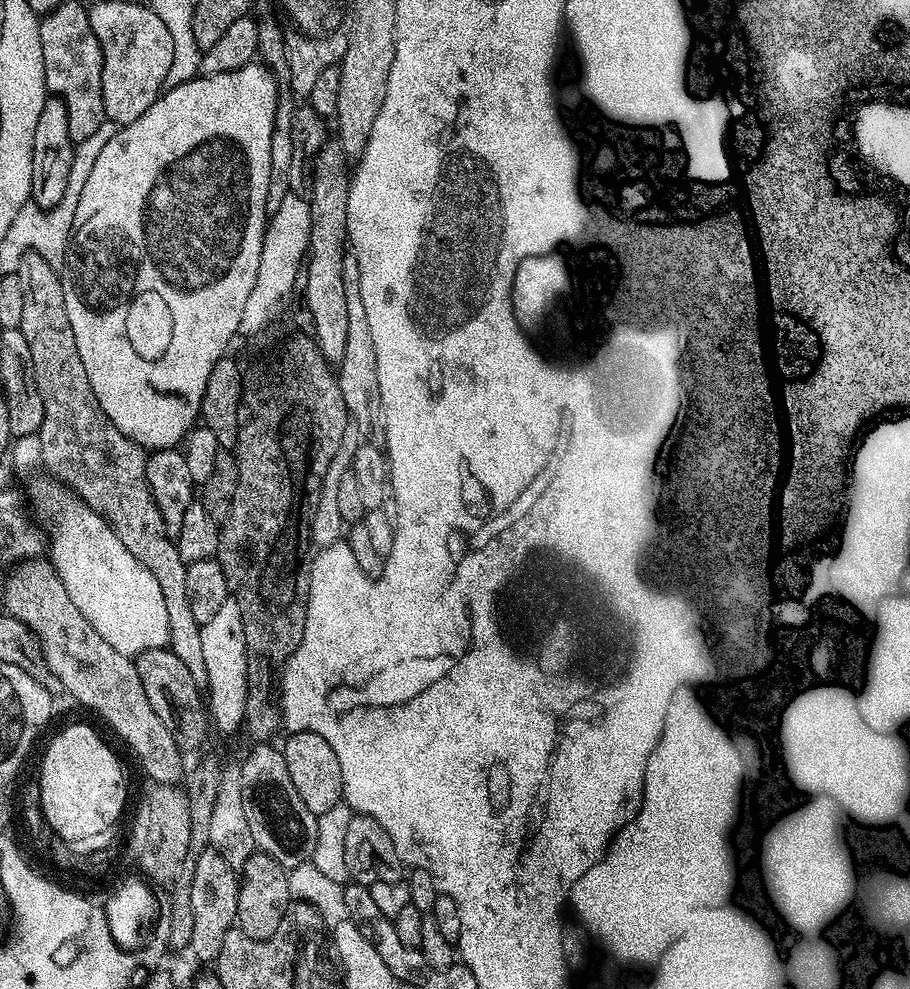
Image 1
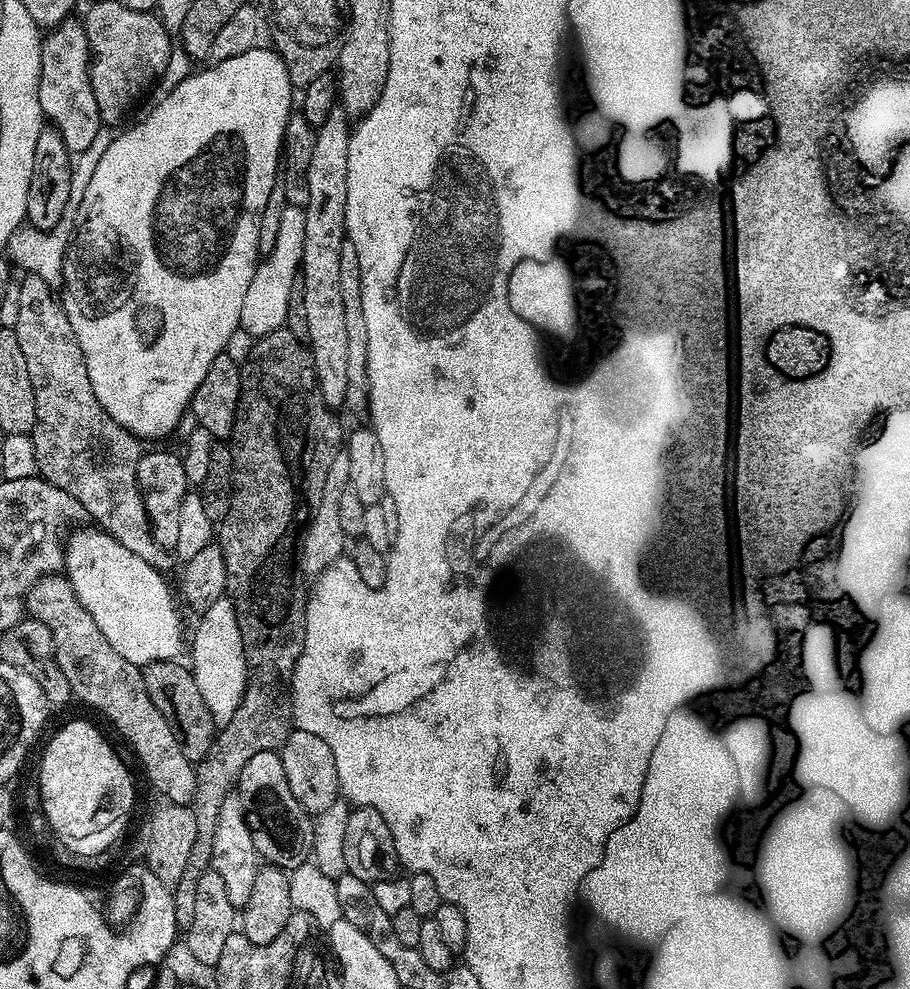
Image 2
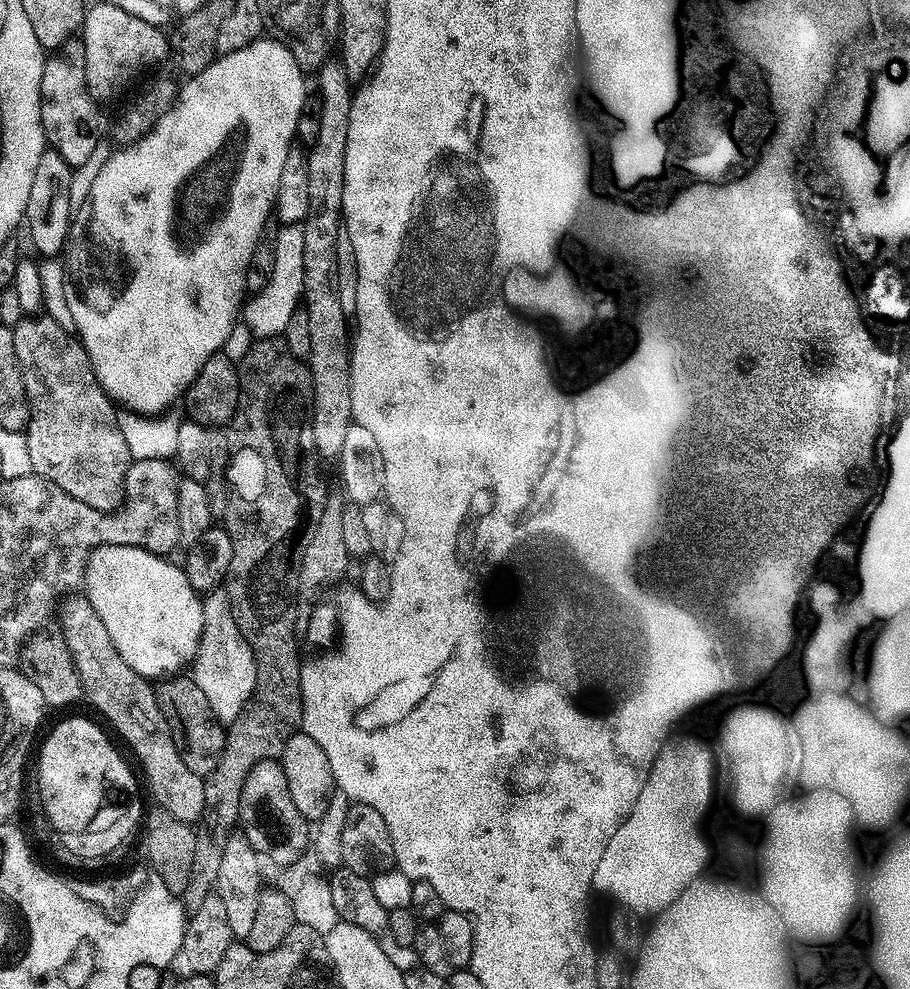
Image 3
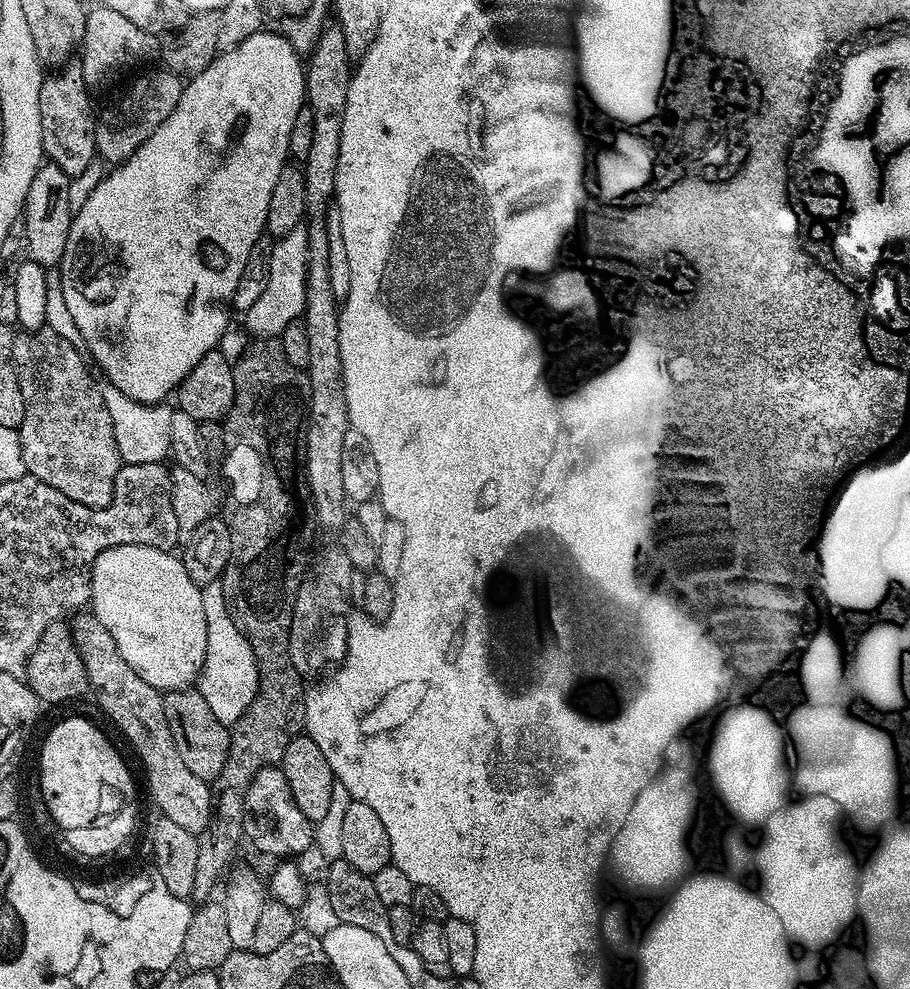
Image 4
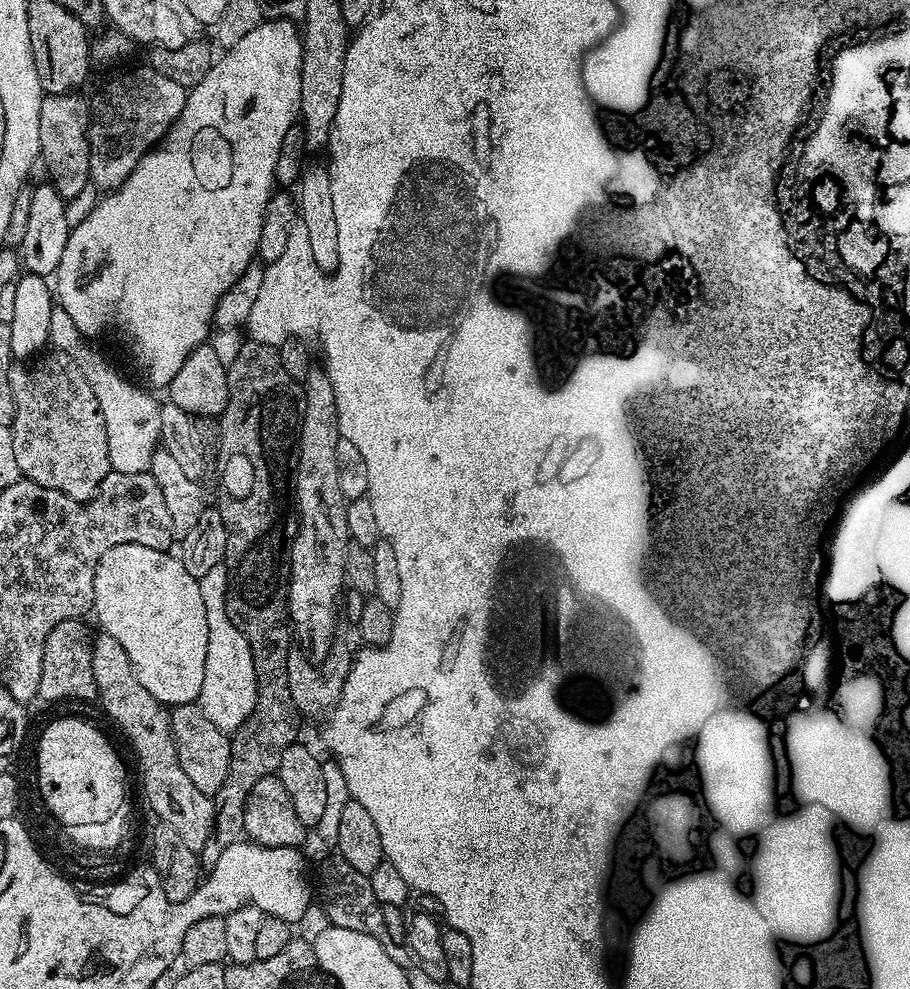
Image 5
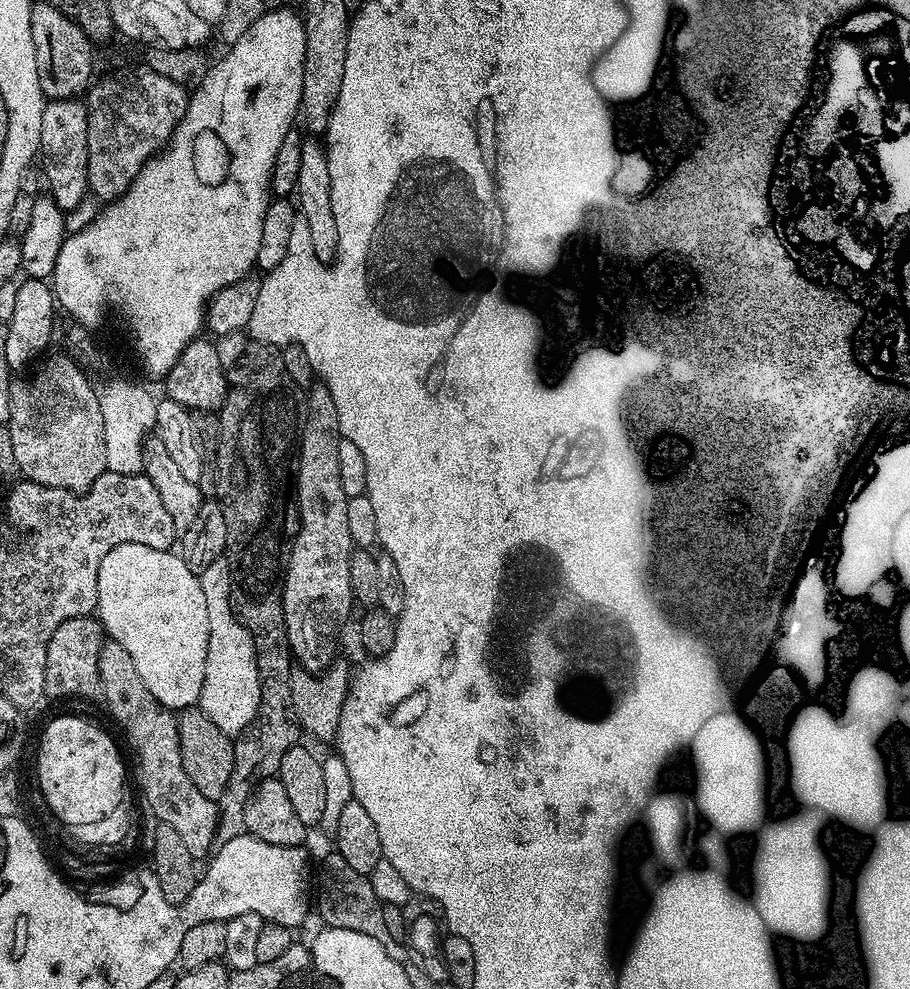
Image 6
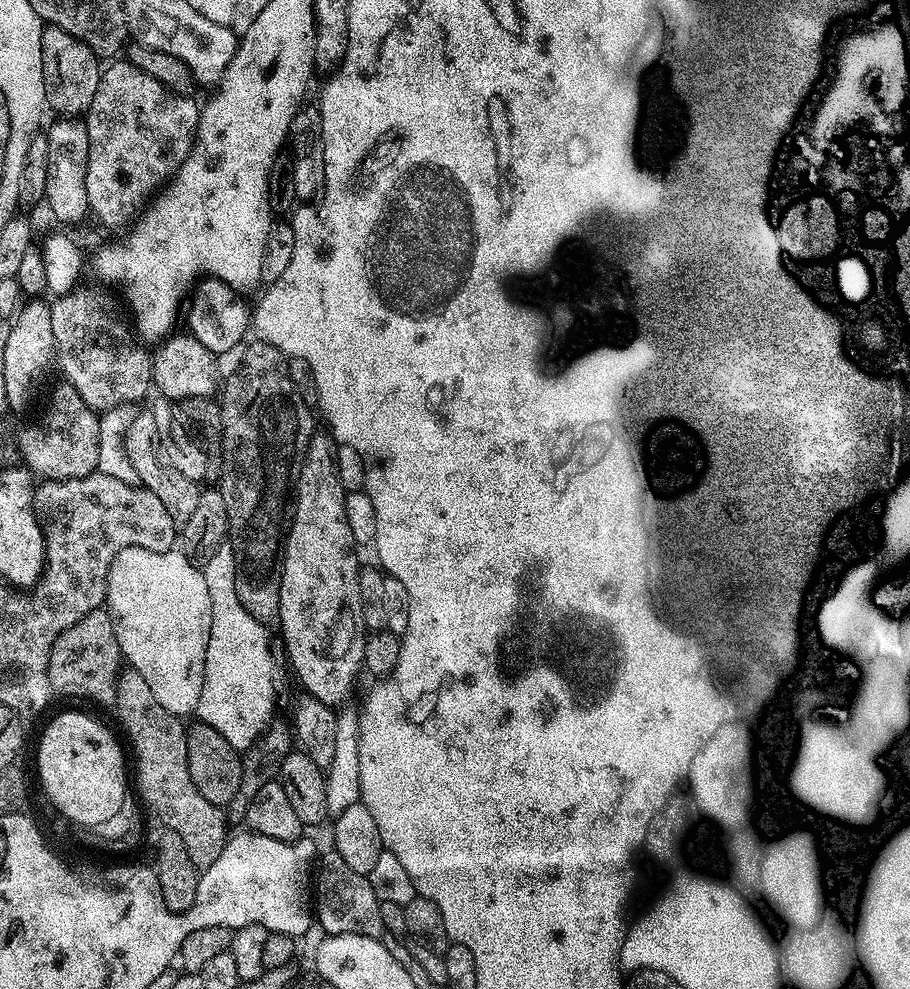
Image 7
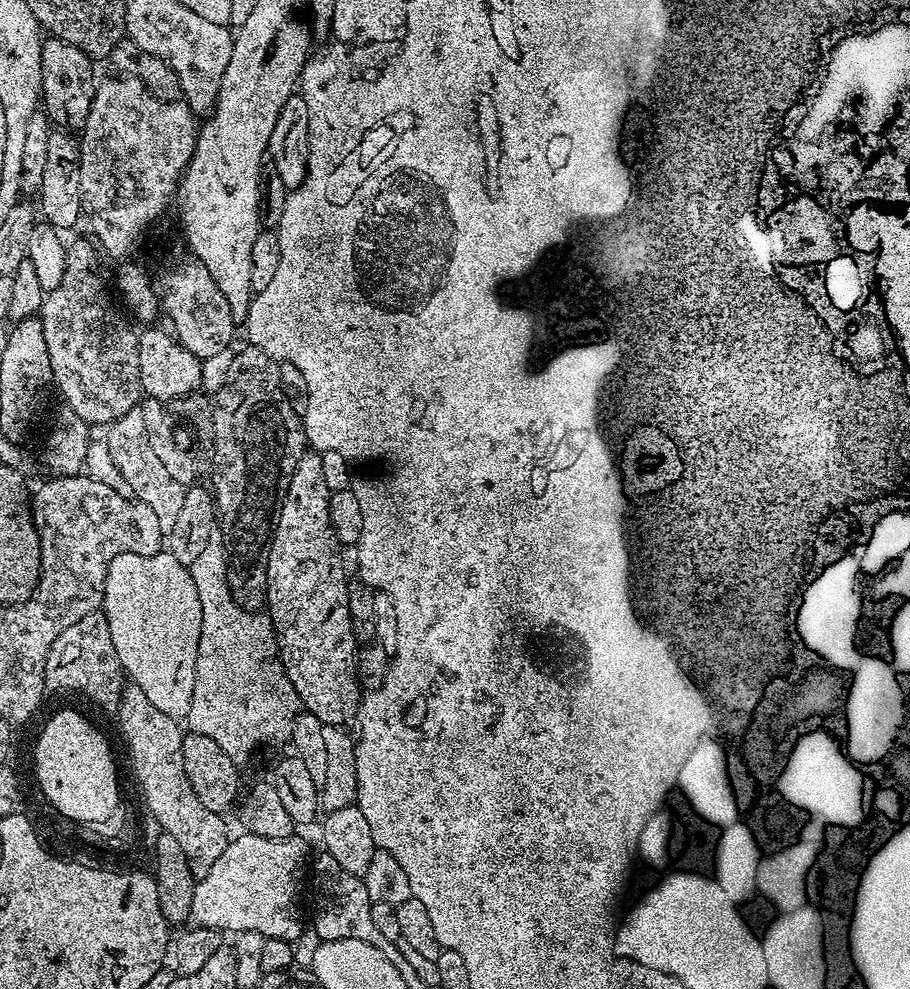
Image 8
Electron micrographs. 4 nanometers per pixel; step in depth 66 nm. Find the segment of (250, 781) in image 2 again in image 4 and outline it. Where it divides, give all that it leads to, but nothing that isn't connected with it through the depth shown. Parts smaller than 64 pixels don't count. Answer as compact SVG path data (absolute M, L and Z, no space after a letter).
M283 767L260 768L250 782L250 790L246 790L244 803L244 830L253 846L268 856L300 858L296 856L313 847L313 829L313 821L298 810L298 802L294 802L294 794L290 794Z

